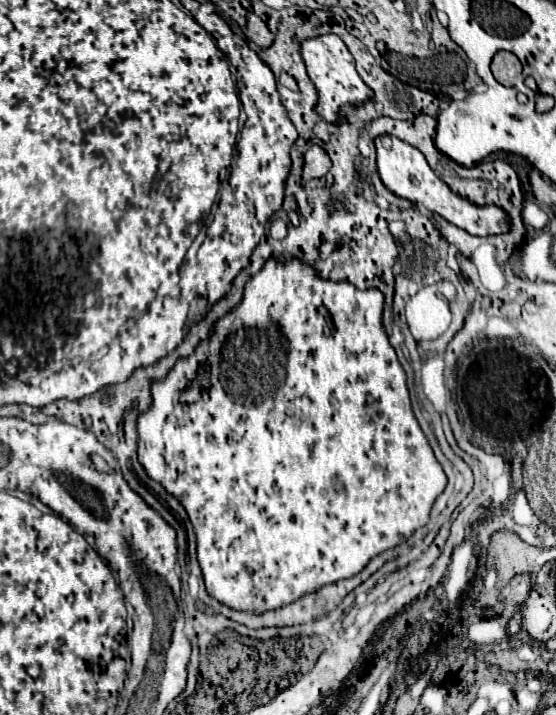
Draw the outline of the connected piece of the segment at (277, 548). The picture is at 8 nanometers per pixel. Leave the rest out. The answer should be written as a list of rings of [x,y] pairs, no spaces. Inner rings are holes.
[[[268,258],[266,264],[262,266],[262,270],[260,270],[258,274],[254,274],[254,276],[248,278],[248,282],[246,282],[246,286],[244,286],[242,302],[240,302],[236,308],[232,308],[228,314],[224,314],[222,318],[218,318],[218,320],[214,322],[214,326],[212,326],[212,336],[206,338],[206,340],[202,340],[202,342],[196,346],[196,350],[194,350],[188,358],[180,358],[180,360],[172,366],[172,370],[166,374],[164,380],[152,380],[152,382],[150,382],[152,406],[150,406],[146,412],[140,412],[138,418],[136,418],[138,460],[140,460],[140,464],[144,466],[146,474],[148,474],[152,480],[160,482],[160,484],[166,488],[166,492],[172,494],[174,498],[178,498],[178,500],[182,502],[182,506],[186,508],[186,512],[188,512],[188,516],[190,516],[190,522],[192,522],[192,526],[194,526],[194,532],[196,532],[196,550],[198,550],[198,562],[200,562],[200,568],[202,568],[206,592],[208,592],[212,598],[216,598],[222,606],[228,606],[228,608],[234,608],[234,610],[240,610],[240,612],[252,612],[252,614],[264,614],[264,612],[268,612],[268,610],[276,610],[276,608],[280,608],[280,606],[288,606],[288,604],[300,600],[304,594],[316,592],[318,588],[322,588],[322,586],[326,586],[326,584],[332,584],[332,582],[338,582],[338,580],[356,576],[360,570],[364,570],[364,566],[370,562],[372,556],[382,554],[384,550],[388,550],[388,548],[392,548],[392,546],[398,546],[400,542],[404,542],[406,538],[410,538],[418,528],[422,528],[422,526],[428,522],[430,508],[432,508],[434,500],[444,492],[444,488],[446,488],[446,484],[448,484],[448,478],[446,478],[446,474],[444,474],[440,462],[436,460],[436,456],[434,456],[434,452],[432,452],[432,448],[430,448],[430,444],[428,444],[428,440],[426,440],[422,428],[418,426],[418,420],[416,420],[414,412],[412,412],[410,396],[408,396],[408,388],[406,388],[406,372],[404,372],[404,368],[400,366],[400,362],[398,362],[398,358],[396,358],[396,352],[394,352],[394,348],[392,348],[392,344],[390,344],[390,340],[388,340],[388,334],[386,334],[386,330],[384,330],[384,324],[382,324],[382,308],[384,308],[384,294],[380,294],[380,290],[358,290],[358,288],[352,286],[350,282],[324,280],[324,278],[320,278],[320,276],[316,274],[314,266],[310,266],[310,264],[306,264],[306,262],[298,260],[298,258],[292,258],[292,260],[286,260],[286,262],[278,262],[276,258]],[[318,304],[324,304],[324,308],[330,304],[330,308],[328,308],[328,312],[330,312],[328,318],[326,318],[324,314],[320,314]],[[272,322],[276,322],[276,324],[282,326],[282,330],[284,330],[288,342],[284,342],[284,334],[276,334],[276,330],[268,330],[268,334],[256,334],[256,330],[240,330],[240,334],[232,334],[232,342],[224,342],[226,336],[228,336],[230,332],[234,332],[234,330],[238,330],[238,328],[242,328],[242,326],[266,328],[266,326],[270,326]],[[202,360],[208,364],[208,374],[210,374],[208,388],[202,388],[200,396],[198,396],[194,402],[184,402],[184,400],[180,400],[180,392],[188,388],[188,384],[192,382],[192,378],[194,378],[194,374],[196,374],[196,370],[198,370],[198,364],[200,364]],[[224,386],[232,386],[234,400],[232,400],[232,396],[224,390]]]

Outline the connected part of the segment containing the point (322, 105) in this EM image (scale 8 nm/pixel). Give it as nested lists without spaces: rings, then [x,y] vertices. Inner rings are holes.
[[[324,34],[316,38],[308,38],[300,42],[300,56],[306,64],[306,72],[318,90],[318,102],[314,110],[330,124],[338,124],[340,120],[340,108],[342,106],[362,106],[366,104],[374,92],[364,84],[364,80],[358,76],[354,68],[354,58],[348,52],[346,44],[336,34]]]

